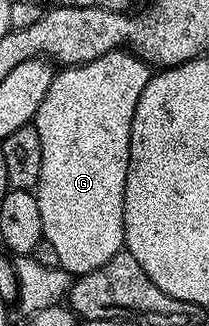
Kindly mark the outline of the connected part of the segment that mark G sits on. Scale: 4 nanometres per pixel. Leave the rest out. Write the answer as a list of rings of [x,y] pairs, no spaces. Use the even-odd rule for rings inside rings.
[[[113,50],[86,62],[64,66],[53,75],[50,90],[36,111],[35,126],[42,138],[42,174],[35,186],[42,214],[44,240],[54,246],[58,265],[69,276],[85,276],[110,262],[124,248],[124,199],[130,162],[130,130],[134,110],[146,82],[154,75],[149,61],[132,50]]]

